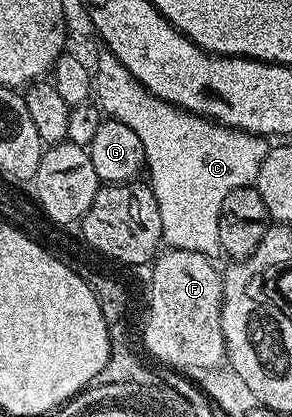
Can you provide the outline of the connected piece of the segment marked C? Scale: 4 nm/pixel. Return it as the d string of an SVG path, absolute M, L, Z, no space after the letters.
M102 51L98 62L93 62L92 69L93 96L96 98L97 108L107 118L132 127L132 131L136 131L140 138L140 147L144 147L145 168L148 173L150 169L148 184L156 195L156 207L160 207L163 242L171 249L196 251L213 258L220 250L220 203L224 203L228 191L255 184L268 150L267 138L230 129L206 117L189 113L187 109L178 109L172 103L152 95L152 91L145 89L128 71L128 67L124 67L124 63L120 63L120 59L116 59L116 55L108 51Z

